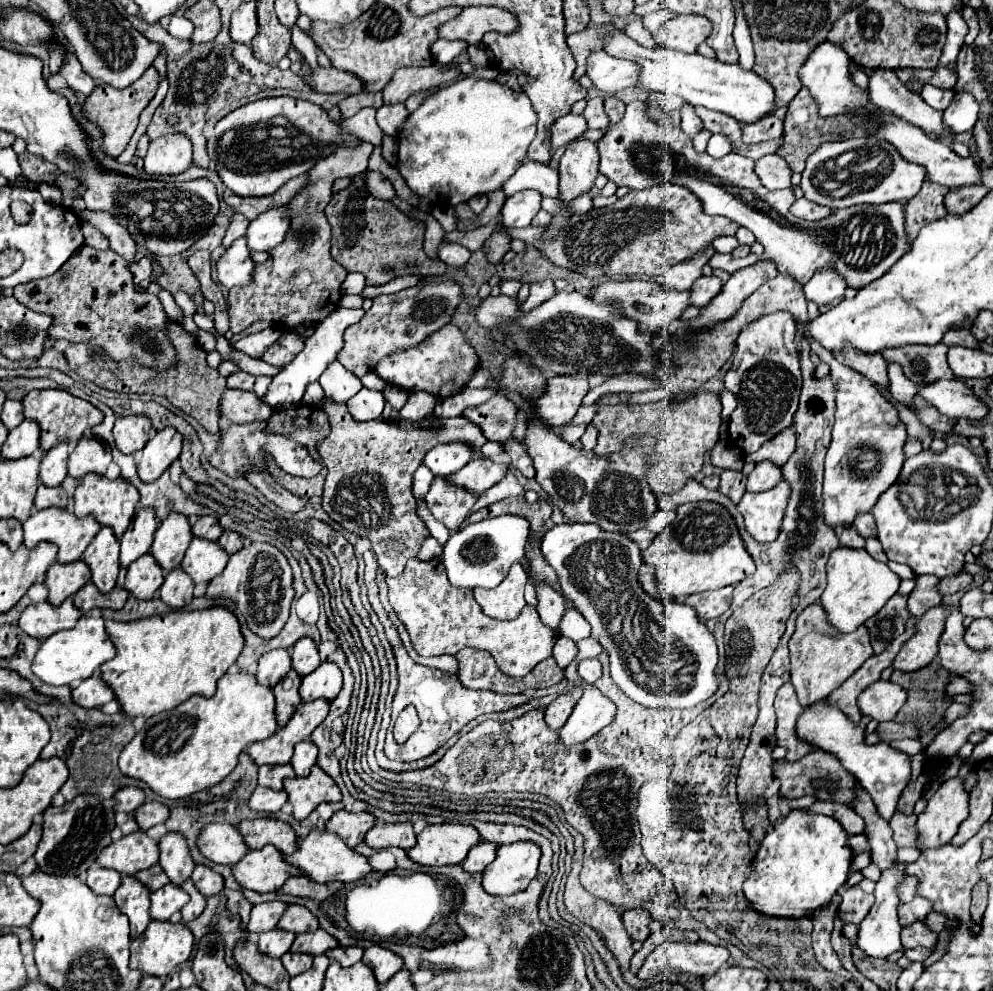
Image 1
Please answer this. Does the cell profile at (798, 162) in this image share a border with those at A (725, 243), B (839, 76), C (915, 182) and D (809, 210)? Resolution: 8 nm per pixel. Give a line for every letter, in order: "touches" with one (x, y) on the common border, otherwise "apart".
A: apart
B: touches (833, 115)
C: touches (831, 141)
D: apart

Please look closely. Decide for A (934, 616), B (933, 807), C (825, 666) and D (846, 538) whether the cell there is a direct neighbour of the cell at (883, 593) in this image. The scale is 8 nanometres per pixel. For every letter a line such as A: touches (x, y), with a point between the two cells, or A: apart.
A: apart
B: apart
C: touches (832, 624)
D: touches (852, 547)

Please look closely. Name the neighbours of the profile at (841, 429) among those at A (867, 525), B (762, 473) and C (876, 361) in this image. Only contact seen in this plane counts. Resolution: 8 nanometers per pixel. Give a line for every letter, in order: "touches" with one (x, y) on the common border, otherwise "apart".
A: touches (858, 514)
B: apart
C: touches (867, 377)

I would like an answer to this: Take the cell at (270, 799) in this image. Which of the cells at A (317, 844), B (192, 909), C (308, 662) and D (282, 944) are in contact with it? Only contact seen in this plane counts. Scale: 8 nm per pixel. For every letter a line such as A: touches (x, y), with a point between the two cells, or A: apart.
A: apart
B: apart
C: apart
D: apart

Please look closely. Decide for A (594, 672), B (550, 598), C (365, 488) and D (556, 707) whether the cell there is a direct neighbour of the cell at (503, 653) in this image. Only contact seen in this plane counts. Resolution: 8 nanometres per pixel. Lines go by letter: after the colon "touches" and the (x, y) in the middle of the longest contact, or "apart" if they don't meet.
A: apart
B: touches (543, 621)
C: touches (403, 569)
D: apart

